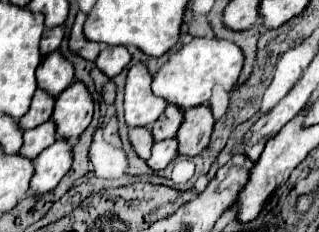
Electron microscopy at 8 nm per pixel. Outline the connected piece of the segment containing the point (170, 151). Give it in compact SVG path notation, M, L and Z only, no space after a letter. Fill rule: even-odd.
M174 138L172 140L166 140L166 142L156 142L152 146L152 156L146 160L146 164L152 168L152 170L164 170L168 166L168 162L172 158L176 158L176 144Z

